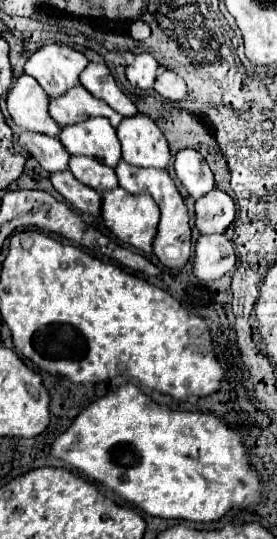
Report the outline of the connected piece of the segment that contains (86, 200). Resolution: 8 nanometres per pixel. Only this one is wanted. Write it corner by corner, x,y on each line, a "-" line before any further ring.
69,170
51,174
51,182
53,182
53,188
67,202
71,202
77,210
81,210
85,214
91,214
91,216
101,214
101,194
97,190
81,184
79,180
75,180

